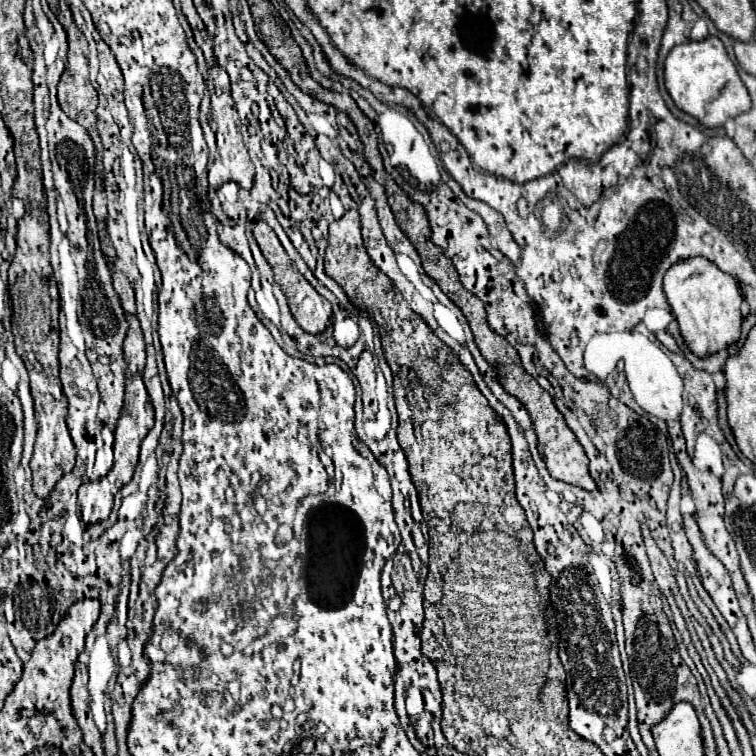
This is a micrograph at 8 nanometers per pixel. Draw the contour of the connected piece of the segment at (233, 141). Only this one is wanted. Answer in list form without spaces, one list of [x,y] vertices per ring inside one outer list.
[[[235,104],[234,108],[212,108],[210,128],[218,142],[218,158],[208,170],[210,186],[218,188],[220,184],[234,180],[244,190],[250,190],[254,186],[254,164],[242,142]]]

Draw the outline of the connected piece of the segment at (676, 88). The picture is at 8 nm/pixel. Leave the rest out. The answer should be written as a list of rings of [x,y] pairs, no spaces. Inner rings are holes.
[[[714,36],[686,44],[680,44],[666,58],[666,90],[672,96],[674,104],[696,118],[706,128],[722,128],[728,118],[736,118],[750,110],[752,100],[744,82],[738,76],[734,62],[728,58],[722,42]]]

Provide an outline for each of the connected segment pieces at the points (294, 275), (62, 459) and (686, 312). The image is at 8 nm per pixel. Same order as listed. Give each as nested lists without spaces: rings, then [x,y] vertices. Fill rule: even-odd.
[[[262,220],[256,222],[256,226],[254,226],[254,238],[256,238],[256,242],[258,242],[258,246],[260,246],[264,258],[266,258],[268,264],[272,266],[274,278],[276,278],[276,282],[280,284],[280,288],[284,290],[284,294],[286,294],[288,306],[290,306],[290,310],[292,310],[292,314],[294,314],[298,326],[300,326],[304,332],[308,332],[308,334],[322,334],[322,332],[326,330],[328,322],[330,322],[330,316],[332,316],[332,306],[330,306],[330,302],[328,302],[326,298],[322,298],[322,296],[306,282],[306,278],[304,278],[304,276],[298,272],[298,268],[292,264],[290,256],[288,256],[286,250],[282,248],[278,236],[274,234],[274,230],[272,230],[266,222],[262,222]]]
[[[28,368],[28,374],[30,374],[30,390],[34,398],[34,408],[36,408],[36,424],[38,424],[34,456],[30,462],[32,488],[38,498],[46,498],[50,490],[54,488],[54,484],[74,468],[76,448],[66,428],[68,404],[66,404],[66,396],[62,392],[62,384],[58,378],[58,368]]]
[[[690,258],[686,262],[674,264],[664,276],[664,294],[678,322],[684,344],[698,358],[712,356],[720,350],[728,350],[740,338],[742,324],[742,294],[732,276],[718,270],[706,258]]]

